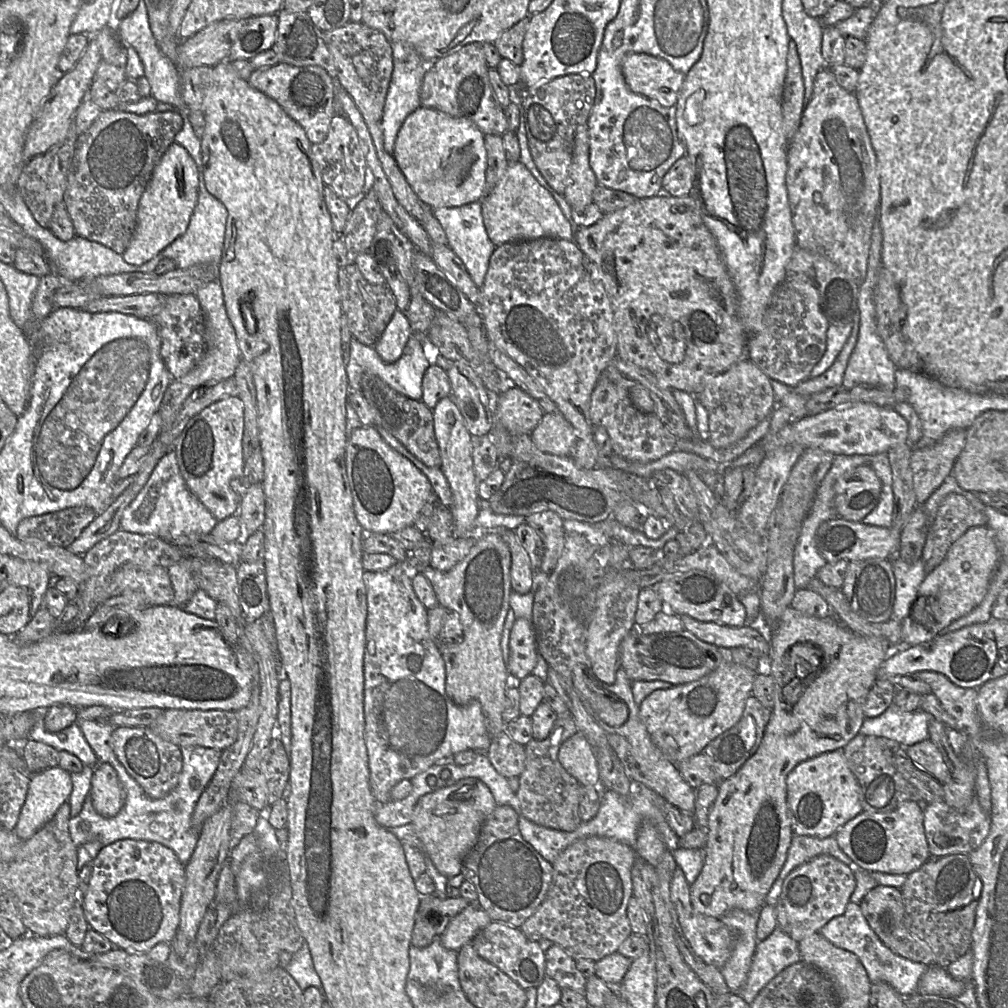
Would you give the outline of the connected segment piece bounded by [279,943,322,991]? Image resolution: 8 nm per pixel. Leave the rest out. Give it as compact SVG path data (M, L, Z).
M306 943L295 953L282 951L279 956L279 966L284 968L304 991L308 987L317 987L322 991L322 983L318 976Z

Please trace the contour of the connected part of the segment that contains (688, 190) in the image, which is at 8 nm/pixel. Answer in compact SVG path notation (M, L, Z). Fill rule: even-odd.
M685 154L667 171L662 180L662 192L674 197L693 193L696 182L695 166Z

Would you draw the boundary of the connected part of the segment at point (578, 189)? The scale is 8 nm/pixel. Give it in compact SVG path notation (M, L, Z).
M585 123L576 131L569 180L563 196L572 209L583 209L593 203L593 192L597 185L589 164L588 124Z

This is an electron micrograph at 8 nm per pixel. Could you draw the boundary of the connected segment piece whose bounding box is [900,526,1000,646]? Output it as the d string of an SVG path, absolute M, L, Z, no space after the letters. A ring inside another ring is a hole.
M976 526L967 530L951 545L940 565L928 573L921 583L909 614L900 621L902 642L906 646L927 643L937 637L940 630L970 613L983 601L991 578L998 567L999 559L1000 553L990 528Z

